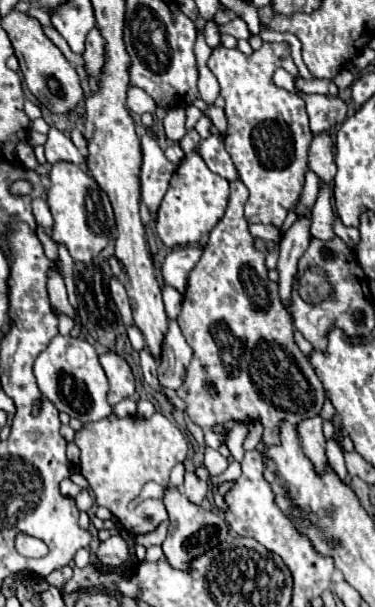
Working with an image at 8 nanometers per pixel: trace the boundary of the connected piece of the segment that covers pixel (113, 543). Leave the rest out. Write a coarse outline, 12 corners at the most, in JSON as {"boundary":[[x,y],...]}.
{"boundary":[[121,535],[99,545],[103,567],[117,569],[129,559],[129,545]]}

